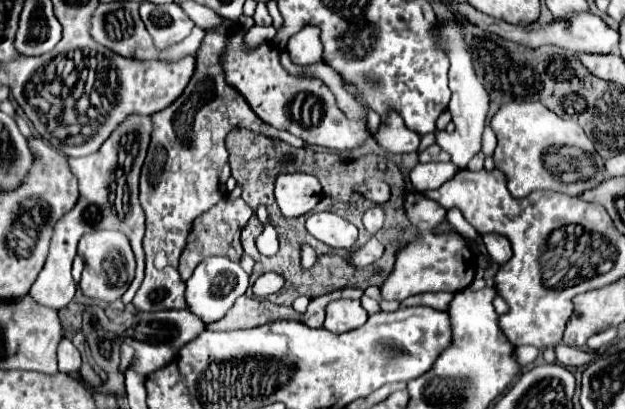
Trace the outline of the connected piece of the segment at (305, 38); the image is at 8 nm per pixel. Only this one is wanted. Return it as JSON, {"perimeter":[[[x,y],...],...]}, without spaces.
{"perimeter":[[[304,26],[300,32],[290,36],[286,46],[294,64],[314,64],[322,60],[322,42],[318,26]]]}

